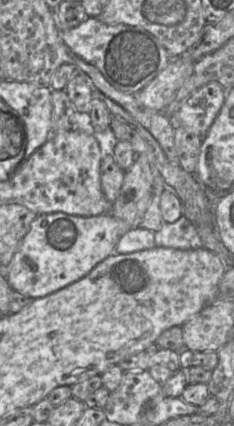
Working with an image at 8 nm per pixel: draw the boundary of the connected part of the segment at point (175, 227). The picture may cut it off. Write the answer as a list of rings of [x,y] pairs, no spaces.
[[[184,215],[176,222],[164,222],[161,229],[155,232],[155,245],[181,250],[195,250],[203,247],[197,228]]]

